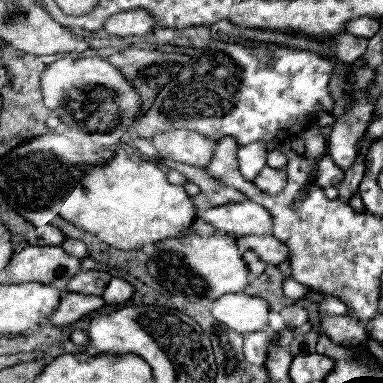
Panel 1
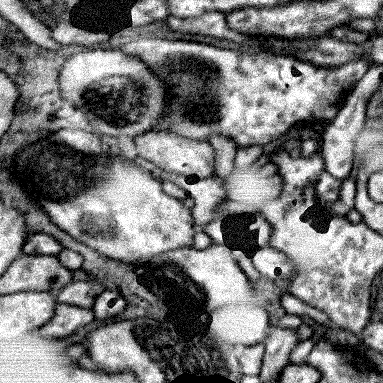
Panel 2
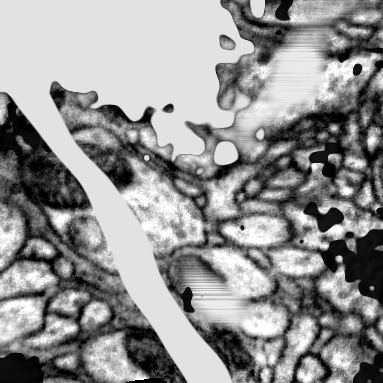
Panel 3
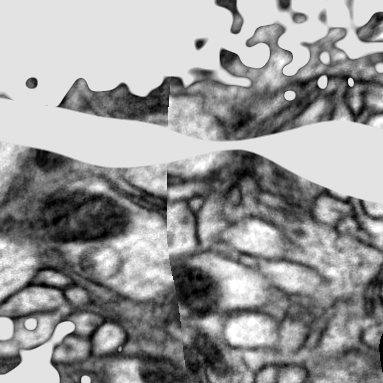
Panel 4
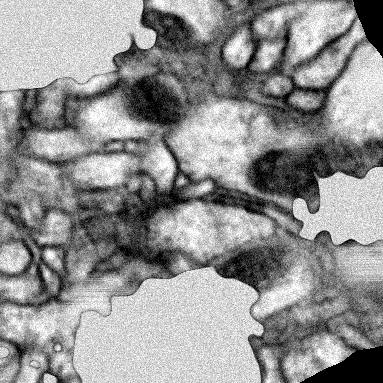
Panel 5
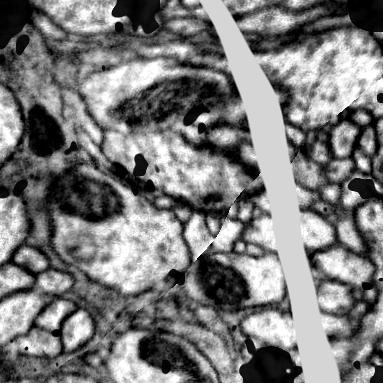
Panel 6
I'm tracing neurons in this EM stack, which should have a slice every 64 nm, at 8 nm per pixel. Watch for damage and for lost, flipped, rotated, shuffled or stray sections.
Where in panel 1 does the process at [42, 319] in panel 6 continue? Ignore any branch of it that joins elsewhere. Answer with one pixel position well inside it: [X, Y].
[95, 282]

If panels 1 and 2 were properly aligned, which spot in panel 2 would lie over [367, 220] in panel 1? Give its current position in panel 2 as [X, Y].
[359, 230]

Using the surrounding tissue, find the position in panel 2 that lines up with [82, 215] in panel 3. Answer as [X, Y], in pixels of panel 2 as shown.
[93, 209]

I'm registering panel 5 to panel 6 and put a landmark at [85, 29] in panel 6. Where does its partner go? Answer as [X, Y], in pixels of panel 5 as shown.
[314, 340]

